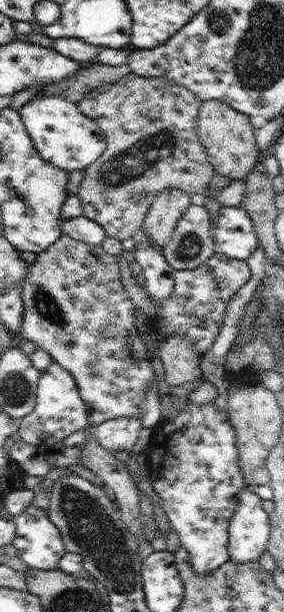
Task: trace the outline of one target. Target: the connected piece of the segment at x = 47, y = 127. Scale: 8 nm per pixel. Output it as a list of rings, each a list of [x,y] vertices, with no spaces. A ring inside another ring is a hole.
[[[35,95],[18,110],[25,130],[40,156],[65,171],[85,170],[106,150],[105,135],[97,123],[65,95]]]

